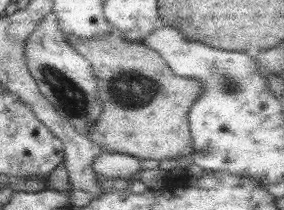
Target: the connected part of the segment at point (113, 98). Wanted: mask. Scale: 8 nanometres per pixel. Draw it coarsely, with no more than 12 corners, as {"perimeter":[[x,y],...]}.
{"perimeter":[[113,33],[65,41],[105,105],[87,135],[155,161],[192,154],[199,81]]}

